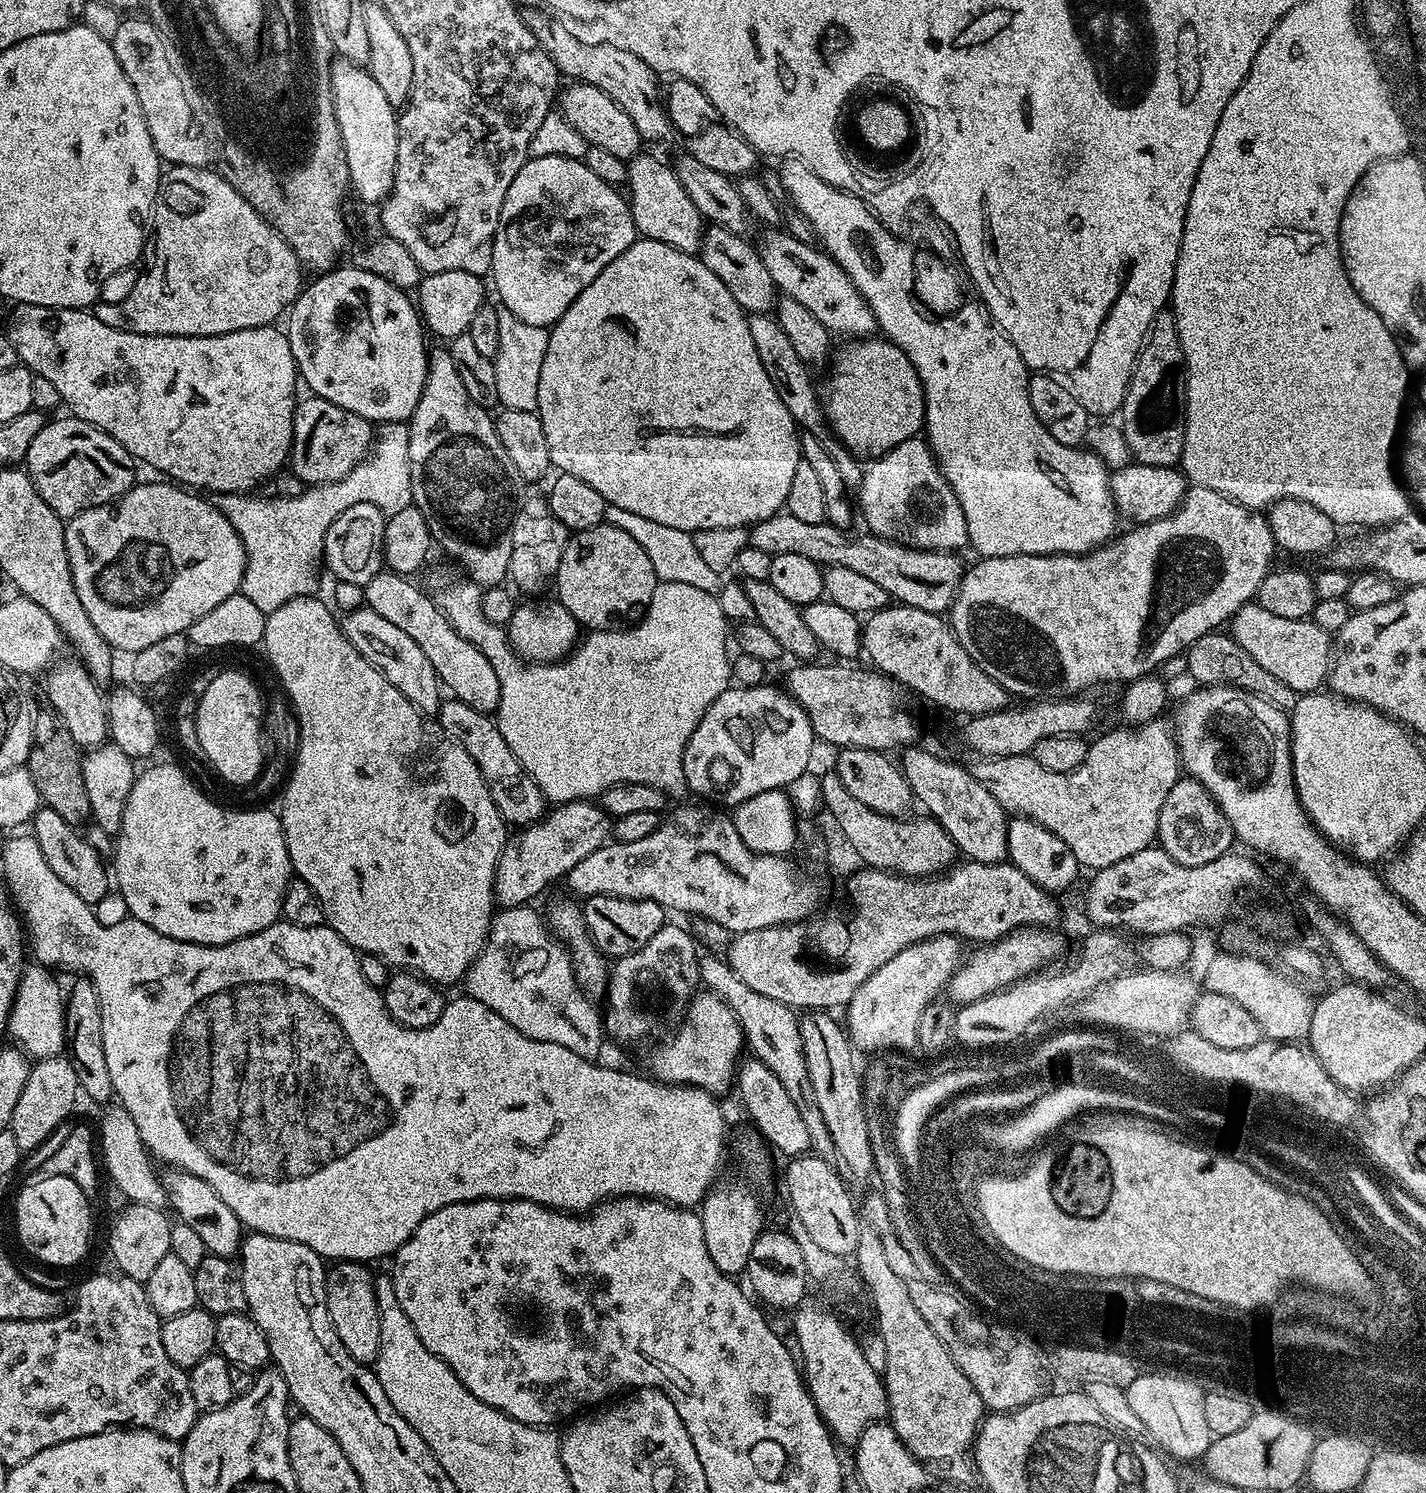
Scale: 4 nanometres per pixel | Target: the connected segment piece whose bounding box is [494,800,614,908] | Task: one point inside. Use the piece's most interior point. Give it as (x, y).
(533, 858)

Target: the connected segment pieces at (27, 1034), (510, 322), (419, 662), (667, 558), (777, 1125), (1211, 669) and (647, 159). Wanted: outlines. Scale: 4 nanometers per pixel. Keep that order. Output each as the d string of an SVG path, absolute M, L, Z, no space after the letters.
M43 966L25 967L20 977L20 989L12 1004L12 1014L8 1018L7 1035L12 1035L17 1045L29 1057L43 1058L58 1056L65 1051L64 1047L64 1002L60 984L53 973Z
M501 311L498 320L498 346L494 357L496 366L496 394L504 408L536 411L538 402L538 374L542 374L542 358L546 358L548 328L530 326L514 314Z
M360 606L348 612L340 620L344 636L377 670L384 675L386 682L394 686L412 705L420 711L421 716L432 718L439 713L442 703L442 683L434 666L426 658L425 651L406 634L401 627L394 626L389 619L382 618L367 606Z
M612 505L605 507L604 518L605 523L618 526L638 542L642 550L646 552L651 565L654 566L659 581L684 582L700 590L705 590L706 593L719 595L724 585L723 575L703 561L703 557L694 545L691 533L676 530L672 526L665 526L660 522L653 522L648 518L639 517L638 514Z
M755 1058L745 1059L737 1067L734 1088L735 1091L740 1091L740 1100L752 1119L751 1125L755 1131L759 1132L775 1151L777 1148L784 1158L795 1158L812 1148L812 1139L806 1131L806 1122L802 1122L802 1114L798 1114L798 1106L794 1106L790 1094L786 1094L782 1082L778 1082L778 1077L774 1070L770 1070L770 1066Z
M1217 630L1202 634L1198 642L1186 649L1186 657L1187 675L1193 676L1197 685L1241 688L1242 691L1254 694L1286 713L1290 713L1295 706L1297 692L1290 690L1286 682L1274 678L1274 674L1262 670L1262 666L1258 666L1258 662L1254 662L1254 658L1250 658L1250 654L1246 654L1246 650L1242 650L1242 646L1238 646L1238 642L1233 640L1227 631Z
M637 154L627 161L626 199L637 233L643 239L662 242L683 252L699 253L700 243L704 241L706 221L698 206L694 206L694 202L690 202L690 194L682 190L682 182L678 182L676 169L671 163L663 164L656 156L644 155Z

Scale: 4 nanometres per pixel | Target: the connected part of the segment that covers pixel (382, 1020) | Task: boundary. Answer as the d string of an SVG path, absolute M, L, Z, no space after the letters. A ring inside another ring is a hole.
M97 915L97 916L95 916L95 917L94 917L94 919L93 919L93 920L88 920L88 918L86 918L86 920L78 920L78 922L76 922L76 928L78 928L78 934L76 934L76 938L74 938L74 940L72 940L72 942L68 942L68 944L66 944L66 948L67 948L67 949L68 949L68 950L67 950L67 951L66 951L66 952L65 952L65 957L64 957L64 959L65 959L65 960L73 960L73 962L75 962L75 964L76 964L76 967L77 967L77 969L79 969L79 971L80 971L80 972L81 972L81 973L83 973L83 975L84 975L84 976L85 976L85 977L87 977L87 979L89 979L89 980L91 980L91 982L92 982L92 985L93 985L93 986L95 986L95 988L96 988L96 989L97 989L97 990L98 990L98 1002L99 1002L99 1003L100 1003L100 1005L101 1005L101 1006L102 1006L102 1050L106 1050L106 1066L107 1066L107 1067L108 1067L108 1068L109 1068L109 1070L110 1070L110 1082L111 1082L111 1083L112 1083L112 1090L113 1090L113 1093L114 1093L114 1096L115 1096L115 1099L116 1099L116 1100L117 1100L117 1101L118 1101L118 1104L119 1104L119 1105L120 1105L120 1106L121 1106L121 1107L123 1107L123 1108L125 1108L125 1109L126 1109L126 1111L128 1111L128 1112L129 1112L129 1114L130 1114L130 1116L131 1116L131 1117L132 1117L132 1118L134 1118L134 1123L135 1123L135 1125L136 1125L136 1126L138 1126L138 1132L139 1132L139 1134L140 1134L140 1135L141 1135L141 1138L142 1138L142 1142L143 1142L143 1143L144 1143L144 1145L145 1145L145 1147L146 1147L146 1148L147 1148L147 1151L148 1151L148 1152L149 1152L149 1153L151 1153L151 1155L152 1155L152 1156L153 1156L153 1157L155 1157L155 1159L156 1159L156 1160L157 1160L157 1161L159 1161L159 1160L158 1160L158 1159L160 1159L160 1160L161 1160L161 1162L162 1162L162 1163L164 1163L164 1164L168 1164L168 1165L164 1165L164 1166L171 1166L171 1167L172 1167L172 1168L173 1168L173 1169L176 1169L176 1170L183 1170L183 1171L186 1171L186 1172L189 1172L189 1173L190 1173L190 1174L194 1174L194 1175L195 1175L195 1176L197 1176L197 1177L198 1177L198 1178L202 1178L202 1182L210 1182L210 1186L214 1186L214 1190L218 1190L218 1198L222 1198L222 1202L226 1202L226 1206L230 1206L230 1210L234 1210L234 1214L235 1214L235 1215L236 1215L236 1217L238 1217L238 1218L239 1218L239 1220L240 1220L240 1223L241 1223L241 1225L243 1225L243 1227L244 1227L244 1228L245 1228L245 1229L248 1229L248 1230L251 1230L251 1231L252 1231L252 1232L260 1232L260 1233L262 1233L262 1234L263 1234L263 1235L264 1235L264 1236L273 1236L273 1237L274 1237L274 1238L282 1238L282 1239L283 1239L283 1240L289 1240L289 1241L290 1241L290 1242L302 1242L302 1243L303 1243L303 1244L305 1244L305 1245L306 1245L306 1246L310 1246L310 1250L314 1250L314 1251L315 1251L315 1252L317 1252L317 1253L318 1253L318 1254L319 1254L319 1255L320 1255L320 1257L322 1257L322 1258L323 1258L323 1259L324 1259L324 1260L325 1260L325 1261L328 1261L328 1262L343 1262L343 1261L345 1261L345 1260L355 1260L355 1261L357 1261L357 1262L369 1262L369 1261L368 1261L368 1260L380 1260L380 1259L382 1259L382 1258L383 1258L383 1256L388 1256L388 1257L391 1257L391 1256L392 1256L392 1255L393 1255L393 1254L395 1254L395 1253L396 1253L396 1252L397 1252L397 1250L398 1250L398 1249L400 1249L400 1248L401 1248L401 1247L402 1247L402 1245L403 1245L403 1244L405 1244L405 1243L406 1243L406 1242L407 1242L407 1241L408 1241L408 1239L409 1239L409 1238L410 1238L410 1237L412 1237L412 1235L413 1235L413 1234L414 1234L414 1230L418 1230L418 1226L419 1226L419 1225L420 1225L420 1224L421 1224L421 1223L422 1223L422 1221L424 1221L424 1220L425 1220L425 1219L426 1219L426 1218L427 1218L427 1217L428 1217L428 1216L429 1216L429 1215L430 1215L430 1214L434 1214L434 1213L435 1213L435 1212L437 1212L437 1211L438 1211L438 1210L439 1210L439 1208L445 1208L445 1207L446 1207L446 1206L450 1206L450 1205L451 1205L451 1204L461 1204L461 1203L462 1203L462 1202L470 1202L470 1201L471 1201L471 1200L529 1200L529 1201L530 1201L530 1202L534 1202L534 1203L535 1203L535 1204L541 1204L541 1205L542 1205L542 1206L546 1206L546 1207L547 1207L547 1208L554 1208L554 1209L557 1209L557 1210L559 1210L559 1211L562 1211L562 1212L567 1212L567 1213L569 1213L569 1214L588 1214L588 1213L591 1213L591 1212L592 1212L592 1211L593 1211L593 1209L595 1209L595 1208L596 1208L596 1207L597 1207L597 1206L599 1206L599 1205L601 1205L601 1204L603 1204L603 1203L605 1203L605 1202L607 1202L607 1201L609 1201L609 1200L611 1200L611 1199L613 1199L613 1198L619 1198L619 1197L621 1197L621 1196L642 1196L642 1197L645 1197L645 1198L655 1198L655 1199L657 1199L657 1200L662 1200L662 1201L665 1201L665 1202L667 1202L667 1203L670 1203L670 1204L674 1204L674 1205L676 1205L676 1207L677 1207L677 1208L690 1208L690 1209L695 1209L695 1208L696 1208L696 1207L697 1207L697 1205L699 1205L699 1204L700 1204L700 1203L701 1203L701 1201L703 1201L703 1199L704 1199L704 1197L705 1197L705 1196L707 1196L707 1195L708 1195L708 1193L709 1193L709 1191L710 1191L710 1189L711 1189L711 1188L712 1188L712 1187L713 1187L713 1184L714 1184L714 1181L712 1181L712 1179L714 1179L714 1178L715 1178L715 1176L716 1176L716 1171L718 1171L718 1170L719 1170L719 1168L720 1168L720 1163L722 1163L722 1162L723 1162L723 1160L724 1160L724 1112L723 1112L723 1110L722 1110L722 1109L720 1109L720 1108L719 1108L719 1106L718 1106L718 1105L716 1105L716 1100L717 1100L717 1097L716 1097L716 1096L715 1096L715 1095L713 1095L713 1093L711 1093L711 1092L703 1092L703 1091L702 1091L702 1090L701 1090L701 1089L700 1089L700 1088L686 1088L686 1087L683 1087L683 1086L673 1086L673 1085L671 1085L671 1084L662 1084L662 1083L660 1083L660 1081L659 1081L659 1080L653 1080L653 1079L651 1079L651 1078L649 1078L649 1077L648 1077L648 1076L647 1076L647 1075L644 1075L644 1076L645 1076L645 1077L644 1077L644 1076L635 1076L635 1074L634 1074L634 1073L632 1073L632 1072L619 1072L619 1070L618 1070L618 1069L616 1069L616 1068L603 1068L603 1066L602 1066L602 1065L600 1065L600 1062L593 1062L593 1061L591 1061L591 1060L587 1060L587 1059L586 1059L586 1058L582 1058L582 1057L581 1057L581 1056L579 1056L579 1055L578 1055L578 1054L574 1054L574 1050L566 1050L566 1046L554 1046L554 1042L538 1042L538 1041L537 1041L537 1040L535 1040L535 1039L534 1039L534 1038L526 1038L526 1034L522 1034L522 1033L521 1033L521 1032L519 1032L519 1031L518 1031L518 1030L514 1030L514 1026L510 1026L510 1022L506 1022L506 1018L502 1018L502 1017L501 1017L501 1016L499 1016L499 1015L498 1015L498 1014L494 1014L494 1010L490 1010L490 1009L489 1009L489 1008L487 1008L487 1007L486 1007L486 1006L482 1006L482 1002L478 1002L478 1001L477 1001L477 1000L476 1000L476 999L475 999L475 998L473 998L473 997L472 997L472 996L470 996L470 995L467 995L467 994L461 994L461 996L460 996L460 997L458 997L458 998L457 998L457 1000L452 1000L452 999L449 999L449 1000L448 1000L448 1001L447 1001L447 1003L445 1003L445 1005L444 1005L444 1013L443 1013L443 1014L441 1014L441 1016L440 1016L440 1017L439 1017L439 1018L438 1018L438 1022L434 1022L434 1023L433 1023L433 1024L431 1024L431 1025L430 1025L430 1026L426 1026L426 1027L425 1027L425 1028L403 1028L403 1026L402 1026L402 1025L400 1025L400 1024L399 1024L399 1022L397 1022L397 1021L396 1021L396 1020L395 1020L395 1019L394 1019L394 1018L393 1018L393 1017L392 1017L392 1015L391 1015L391 1014L389 1014L389 1012L388 1012L388 1011L387 1011L387 1010L386 1010L386 1006L385 1006L385 1005L384 1005L384 997L383 997L383 995L382 995L382 992L381 992L381 989L378 989L378 988L375 988L375 987L374 987L374 986L370 986L370 982L366 982L366 978L365 978L365 977L364 977L364 975L363 975L363 974L362 974L362 970L361 970L361 969L360 969L360 956L359 956L359 955L358 955L358 953L357 953L357 951L356 951L356 949L354 949L354 948L351 948L351 946L350 946L350 945L348 945L348 944L347 944L347 942L346 942L346 941L344 941L344 940L343 940L343 939L342 939L342 938L341 938L341 937L340 937L340 935L338 935L338 933L337 933L337 932L335 932L335 930L333 930L333 928L329 928L329 927L328 927L328 925L327 925L327 923L322 923L322 924L319 924L319 925L318 925L318 926L294 926L294 925L293 925L293 924L290 924L290 923L287 923L287 922L277 922L277 923L275 923L275 924L271 924L271 925L270 925L270 926L266 926L266 930L262 930L262 931L261 931L261 932L259 932L259 933L258 933L258 934L250 934L250 935L249 935L249 936L247 936L247 937L246 937L246 938L238 938L238 939L237 939L237 940L235 940L235 941L234 941L234 942L230 942L230 943L229 943L229 944L219 944L219 945L218 945L218 946L205 946L205 945L204 945L204 944L191 944L191 943L190 943L190 942L182 942L182 941L181 941L181 940L175 940L175 939L174 939L174 938L166 938L166 934L158 934L158 930L154 930L154 929L153 929L153 928L151 928L151 927L150 927L150 926L146 926L146 922L142 922L142 921L141 921L141 920L133 920L133 919L131 919L131 918L123 918L123 919L124 919L124 920L119 920L119 919L117 919L117 920L116 920L116 921L115 921L115 922L112 922L112 932L100 932L100 923L101 923L101 922L102 922L102 920L101 920L101 917L100 917L100 916L99 916L99 915Z

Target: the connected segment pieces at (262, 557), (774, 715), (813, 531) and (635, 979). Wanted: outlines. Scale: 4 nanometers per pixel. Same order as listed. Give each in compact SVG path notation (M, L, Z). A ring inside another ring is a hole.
M382 424L379 425L378 431L374 436L372 451L369 455L361 460L358 466L354 466L354 470L350 470L350 474L346 474L346 478L342 478L338 482L330 482L329 484L314 484L305 487L302 494L297 496L277 496L269 494L269 496L252 496L256 494L241 494L236 490L228 490L223 494L215 497L214 503L222 514L226 514L226 518L230 522L230 526L234 526L234 530L238 530L238 538L242 538L242 546L246 550L246 570L244 577L240 583L240 592L246 598L250 598L250 602L254 602L254 606L258 606L258 610L262 610L265 614L273 612L281 608L286 602L290 602L296 596L316 596L316 564L321 563L324 554L324 539L326 538L326 530L330 526L330 522L334 522L334 518L338 518L338 514L342 514L342 510L346 510L350 506L358 506L358 502L370 502L370 506L378 506L378 510L384 512L385 517L398 514L398 510L406 510L413 507L412 487L410 486L410 458L408 457L408 424Z
M770 684L752 688L730 686L707 708L687 742L683 752L683 774L687 789L706 798L715 798L729 807L736 807L766 790L787 788L790 782L809 769L814 746L816 739L809 716L787 691L778 690Z
M787 510L775 512L770 518L751 525L751 547L766 550L772 557L778 554L802 554L802 558L810 558L810 562L819 564L824 568L846 566L850 570L870 578L877 586L882 586L886 594L896 602L905 604L918 610L944 614L951 609L952 600L960 589L960 581L964 579L966 564L959 560L959 555L947 552L923 552L917 548L907 548L905 544L896 544L893 540L883 540L880 536L863 534L864 536L848 537L849 533L843 528L836 528L833 524L814 522L801 522L794 518ZM928 580L944 580L944 584L928 584Z
M665 922L642 950L621 956L611 965L606 989L608 1005L602 1008L607 1039L632 1044L639 1036L663 1037L683 1021L688 1001L699 984L700 956L695 938L687 927Z

